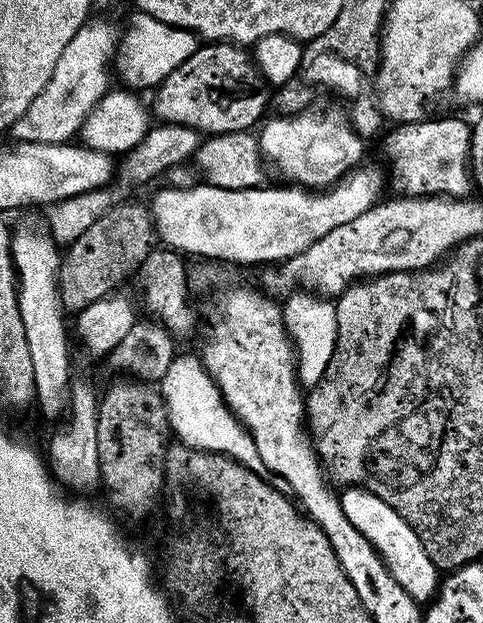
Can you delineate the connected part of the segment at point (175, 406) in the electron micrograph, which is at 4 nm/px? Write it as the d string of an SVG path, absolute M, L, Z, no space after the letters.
M175 355L158 387L167 406L169 429L181 443L196 451L222 453L258 475L265 473L266 469L252 436L229 410L220 388L213 383L212 377L203 366L203 361L197 355Z

